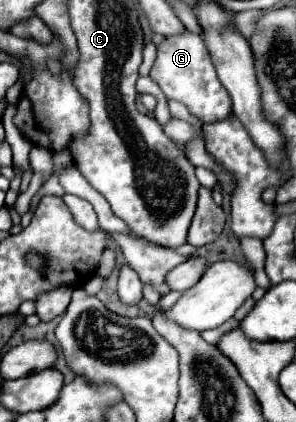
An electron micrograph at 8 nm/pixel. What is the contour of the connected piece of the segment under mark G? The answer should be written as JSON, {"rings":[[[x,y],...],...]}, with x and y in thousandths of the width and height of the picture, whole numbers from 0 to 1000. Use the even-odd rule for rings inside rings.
{"rings":[[[625,76],[605,85],[564,85],[557,100],[530,109],[530,137],[510,161],[510,185],[537,199],[564,232],[625,246],[639,265],[686,294],[753,284],[753,275],[774,275],[780,265],[780,232],[740,194],[706,123],[672,81]]]}

